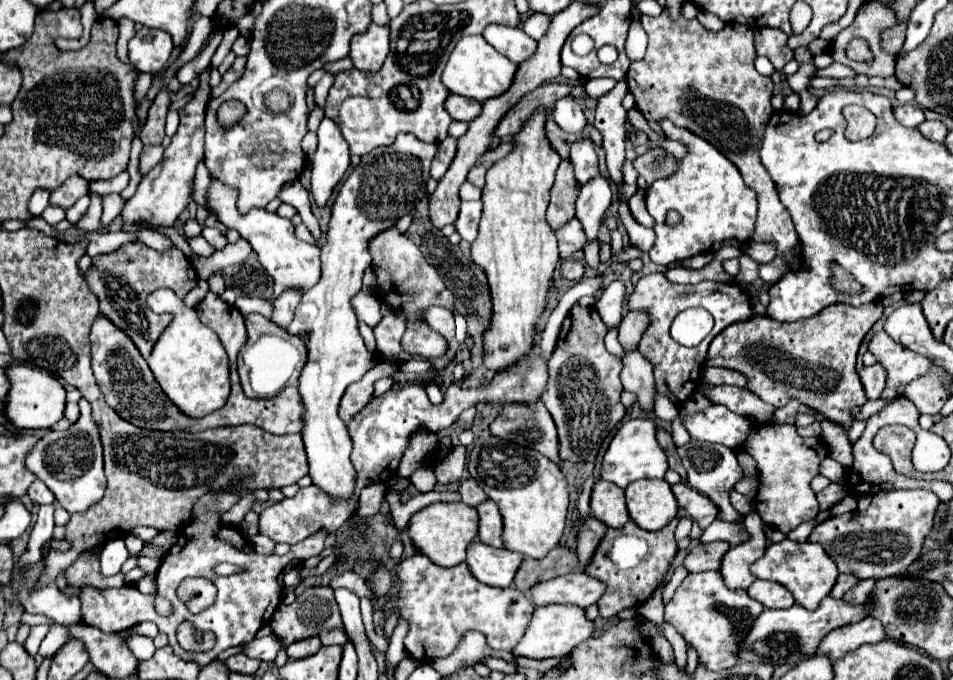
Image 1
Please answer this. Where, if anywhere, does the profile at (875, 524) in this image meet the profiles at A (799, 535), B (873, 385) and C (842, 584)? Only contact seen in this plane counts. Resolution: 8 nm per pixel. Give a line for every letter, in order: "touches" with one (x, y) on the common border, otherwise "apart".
A: touches (816, 525)
B: apart
C: touches (851, 574)

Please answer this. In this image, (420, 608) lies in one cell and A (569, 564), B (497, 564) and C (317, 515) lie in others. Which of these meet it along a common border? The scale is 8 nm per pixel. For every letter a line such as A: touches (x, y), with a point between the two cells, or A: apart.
A: touches (519, 590)
B: touches (481, 581)
C: apart

